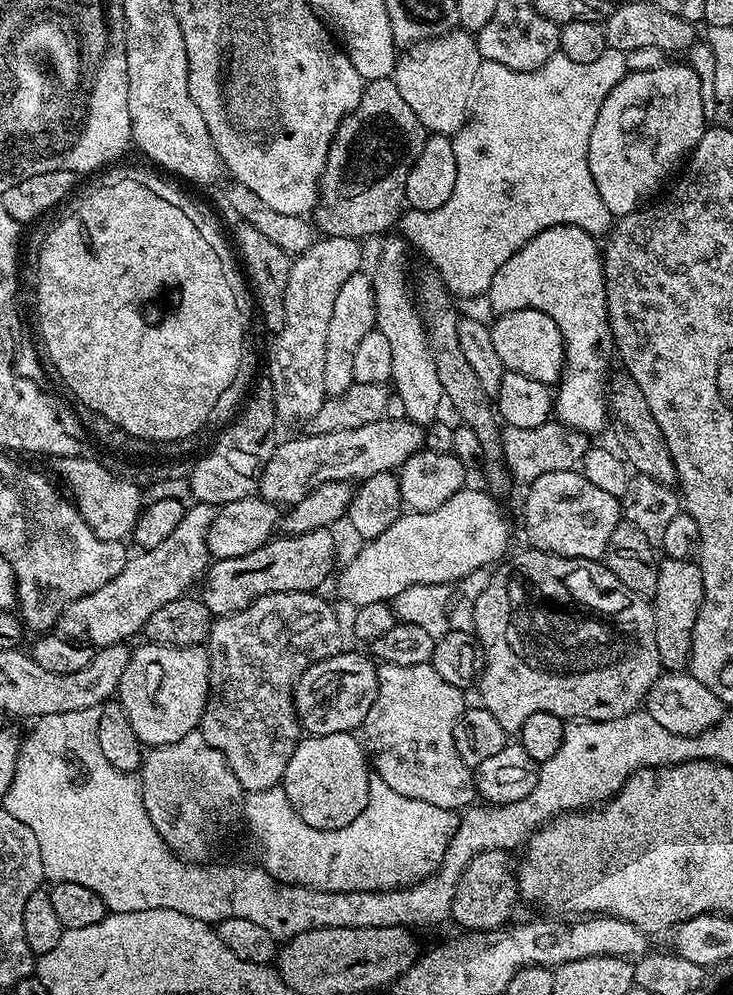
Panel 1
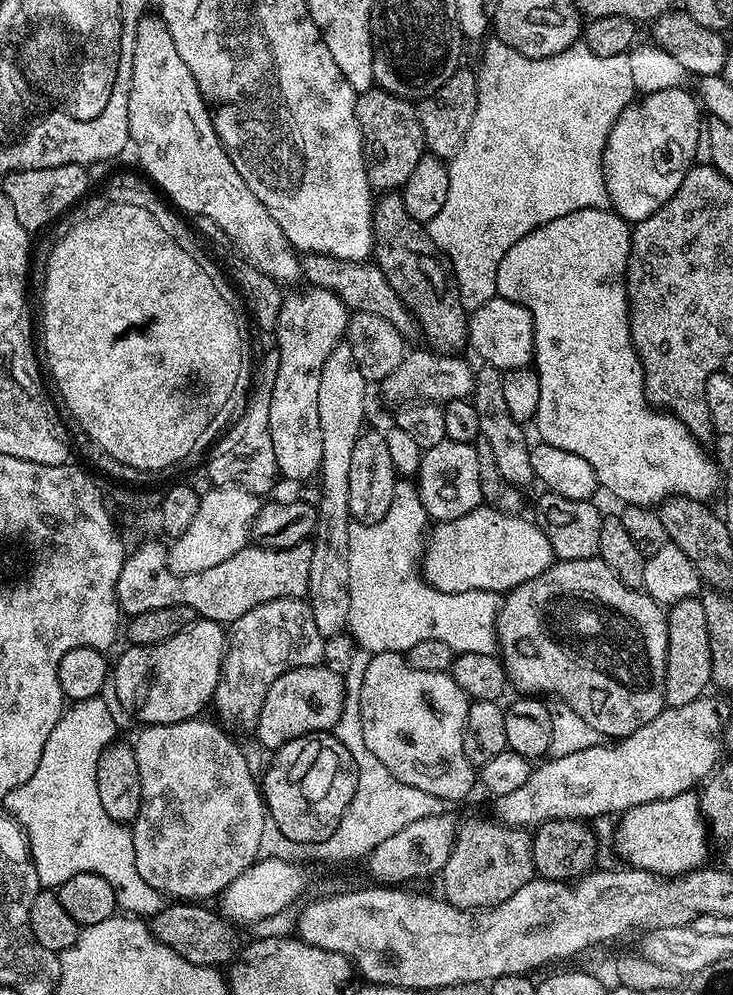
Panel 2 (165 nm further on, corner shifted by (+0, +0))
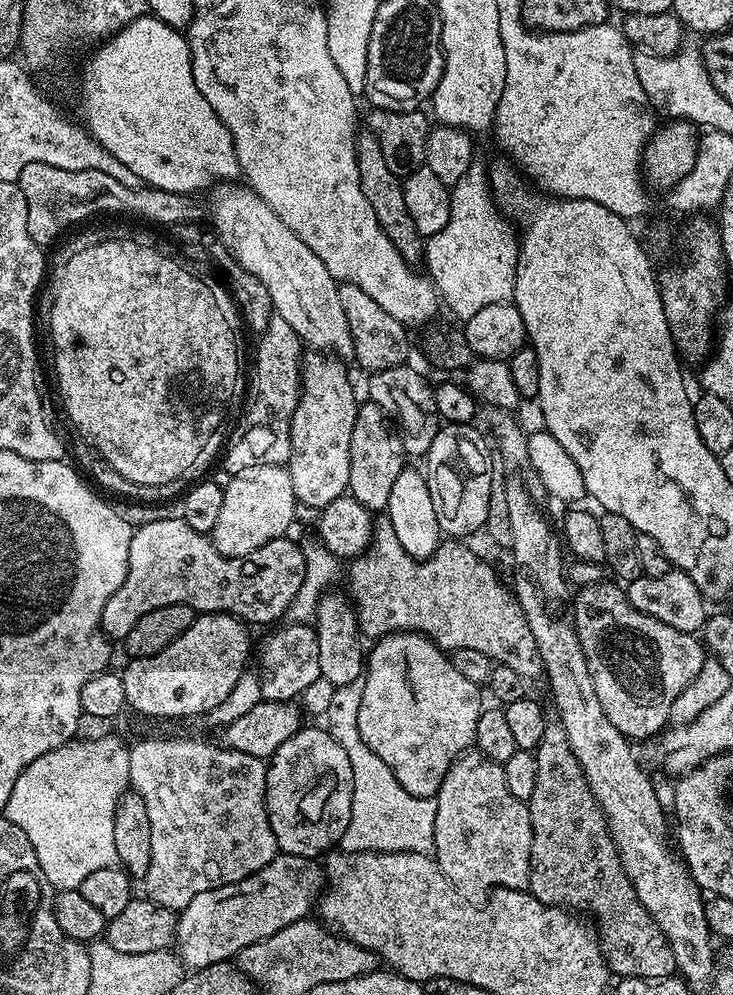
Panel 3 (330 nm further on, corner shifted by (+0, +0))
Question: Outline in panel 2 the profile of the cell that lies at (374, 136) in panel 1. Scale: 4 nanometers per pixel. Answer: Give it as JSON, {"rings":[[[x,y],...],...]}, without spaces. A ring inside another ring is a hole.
{"rings":[[[372,87],[356,98],[356,117],[364,139],[364,161],[368,180],[376,190],[400,190],[410,178],[414,166],[426,154],[420,117],[413,101]]]}

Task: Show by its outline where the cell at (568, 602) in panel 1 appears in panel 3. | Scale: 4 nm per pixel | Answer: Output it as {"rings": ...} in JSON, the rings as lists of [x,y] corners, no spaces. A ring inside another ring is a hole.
{"rings":[[[619,583],[586,585],[576,593],[576,605],[570,616],[580,635],[580,645],[590,666],[590,678],[594,678],[594,691],[598,693],[598,702],[602,702],[602,710],[606,710],[606,718],[610,718],[611,724],[632,742],[663,733],[674,698],[678,698],[702,670],[705,645],[691,632],[679,632],[674,626],[658,622],[658,618],[650,618],[650,614],[642,614],[642,610],[628,601],[627,591]]]}

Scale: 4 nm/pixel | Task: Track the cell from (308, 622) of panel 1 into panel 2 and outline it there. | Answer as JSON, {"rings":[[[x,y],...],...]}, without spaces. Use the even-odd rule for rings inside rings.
{"rings":[[[282,598],[266,602],[262,606],[254,606],[254,610],[246,610],[242,618],[232,621],[226,632],[224,661],[220,681],[216,687],[214,708],[228,720],[236,719],[240,724],[255,725],[262,710],[262,702],[266,702],[266,690],[270,690],[270,686],[274,686],[274,682],[290,670],[317,667],[324,658],[325,639],[314,622],[312,607],[309,606],[307,599]]]}

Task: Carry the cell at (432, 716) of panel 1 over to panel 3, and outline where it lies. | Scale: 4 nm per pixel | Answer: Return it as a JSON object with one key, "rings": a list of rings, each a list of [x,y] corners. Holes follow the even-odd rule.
{"rings":[[[391,632],[373,644],[376,645],[367,653],[366,671],[362,676],[364,689],[362,706],[358,706],[358,734],[362,734],[362,742],[390,766],[394,778],[398,778],[407,792],[435,797],[452,763],[473,747],[482,711],[481,685],[469,682],[452,665],[451,655],[420,632]]]}

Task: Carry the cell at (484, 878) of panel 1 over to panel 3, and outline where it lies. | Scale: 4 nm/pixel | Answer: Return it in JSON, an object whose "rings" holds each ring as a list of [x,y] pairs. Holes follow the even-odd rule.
{"rings":[[[478,750],[461,754],[450,766],[442,786],[434,797],[434,858],[446,878],[466,899],[475,901],[495,888],[499,890],[527,889],[530,878],[530,846],[532,845],[532,819],[525,801],[514,798],[506,790],[506,774],[502,764],[494,763]]]}

